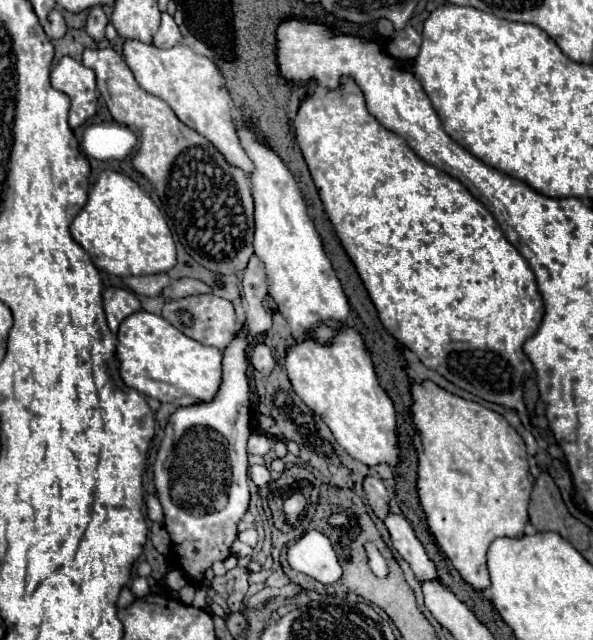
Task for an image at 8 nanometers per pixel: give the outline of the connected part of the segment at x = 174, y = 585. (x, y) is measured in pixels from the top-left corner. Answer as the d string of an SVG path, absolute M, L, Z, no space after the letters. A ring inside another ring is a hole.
M172 568L168 574L166 574L166 584L172 588L172 590L180 590L188 584L188 576L184 576L184 572L180 568Z

